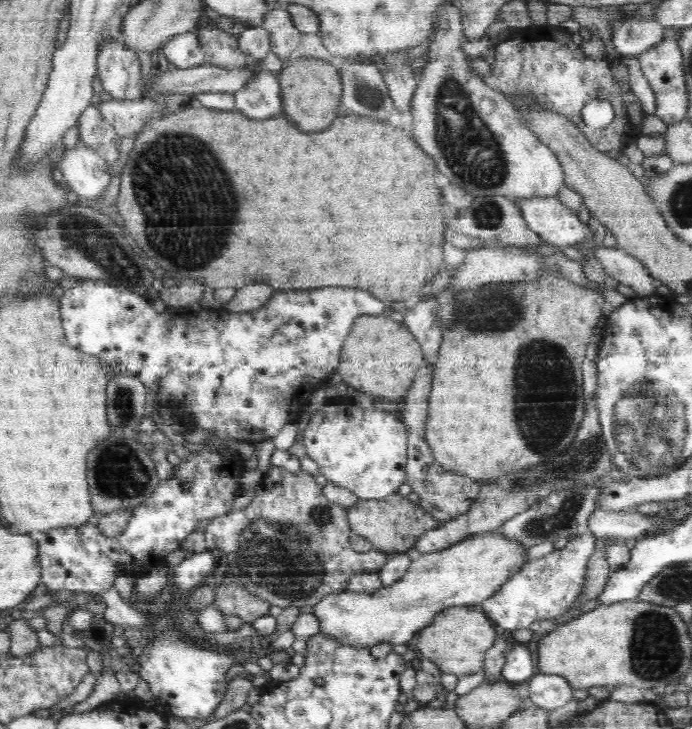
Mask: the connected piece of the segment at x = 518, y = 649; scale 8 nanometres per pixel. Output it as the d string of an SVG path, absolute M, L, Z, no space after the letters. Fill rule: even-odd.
M514 642L510 652L506 653L505 663L502 666L502 678L510 684L529 680L536 674L534 656L525 644Z

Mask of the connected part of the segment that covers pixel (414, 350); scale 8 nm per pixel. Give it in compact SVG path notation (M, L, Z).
M387 313L377 317L370 315L356 317L351 330L352 332L348 334L348 338L346 338L342 347L341 357L336 370L342 377L342 380L348 386L371 394L372 397L379 396L386 402L397 402L397 400L400 400L410 390L412 380L417 376L416 372L420 372L424 364L424 355L416 337L406 325L394 321Z

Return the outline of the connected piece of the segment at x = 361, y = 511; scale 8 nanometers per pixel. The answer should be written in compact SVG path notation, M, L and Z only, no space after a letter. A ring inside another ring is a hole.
M398 493L386 498L358 500L355 506L348 508L348 519L351 532L368 538L374 549L390 554L410 551L424 532L435 530L442 525L434 516L427 514L407 497L404 498Z

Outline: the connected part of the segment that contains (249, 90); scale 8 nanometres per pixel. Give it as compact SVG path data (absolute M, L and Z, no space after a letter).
M262 71L240 87L235 96L235 110L250 118L264 120L282 112L282 95L278 76L270 71Z

